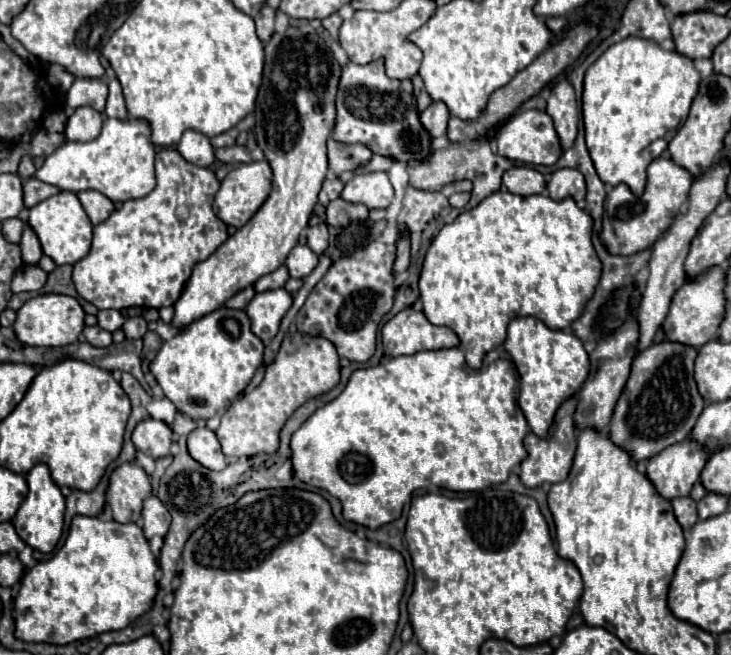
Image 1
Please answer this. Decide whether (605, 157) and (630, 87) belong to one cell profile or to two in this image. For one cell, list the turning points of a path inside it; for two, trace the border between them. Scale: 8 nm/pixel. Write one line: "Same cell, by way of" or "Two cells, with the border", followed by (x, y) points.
Same cell, by way of (612, 157), (616, 143), (629, 104)

